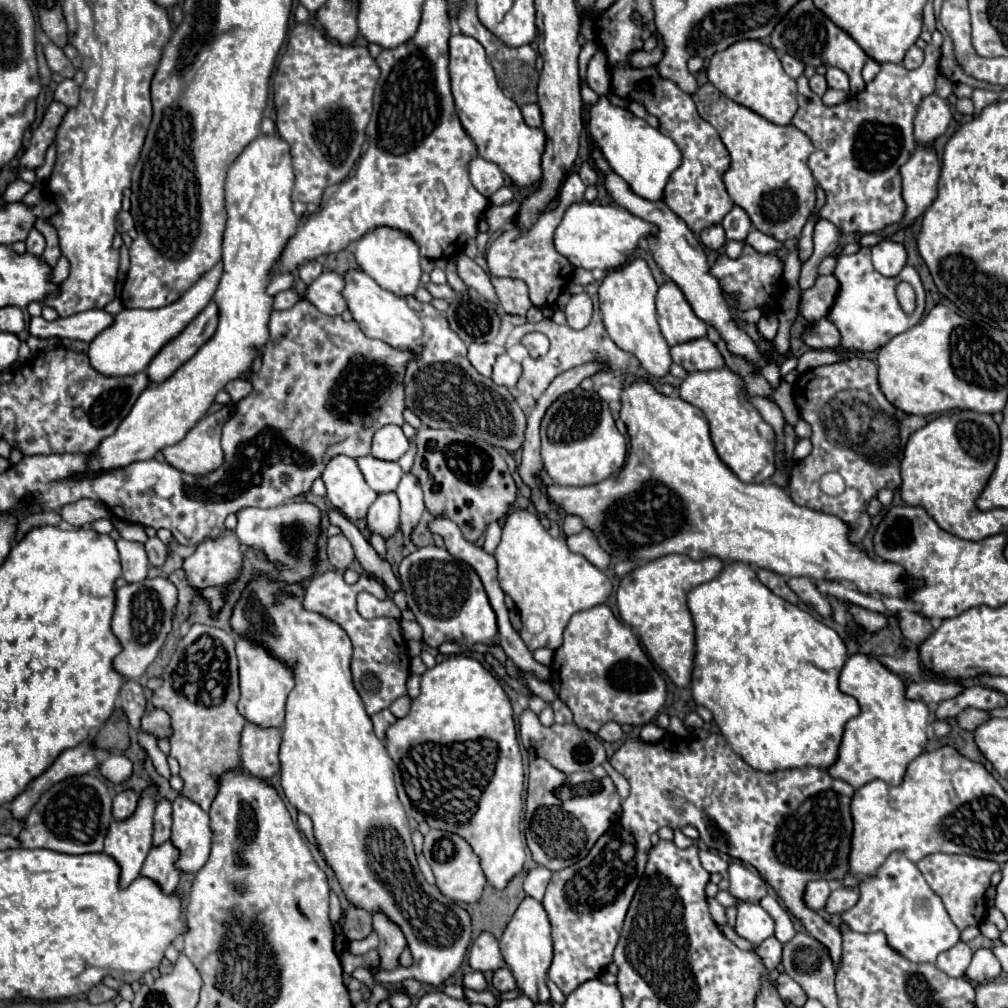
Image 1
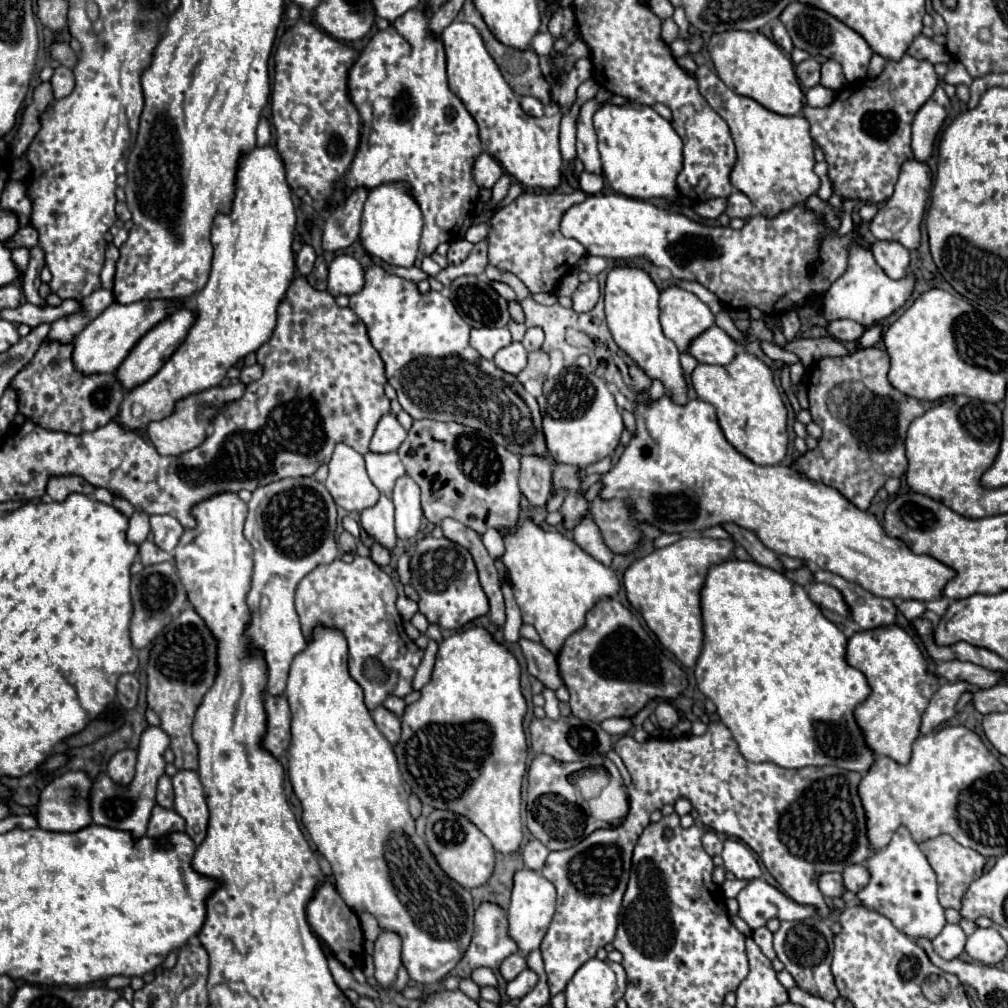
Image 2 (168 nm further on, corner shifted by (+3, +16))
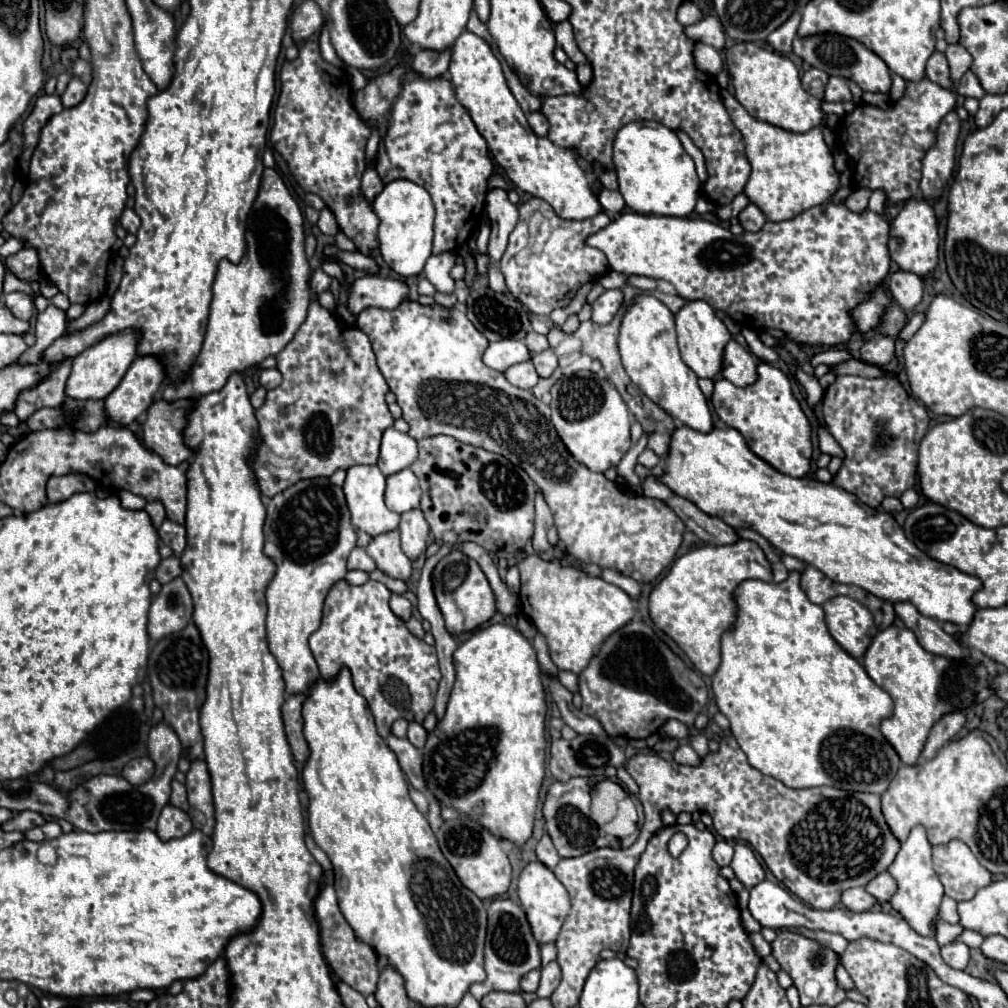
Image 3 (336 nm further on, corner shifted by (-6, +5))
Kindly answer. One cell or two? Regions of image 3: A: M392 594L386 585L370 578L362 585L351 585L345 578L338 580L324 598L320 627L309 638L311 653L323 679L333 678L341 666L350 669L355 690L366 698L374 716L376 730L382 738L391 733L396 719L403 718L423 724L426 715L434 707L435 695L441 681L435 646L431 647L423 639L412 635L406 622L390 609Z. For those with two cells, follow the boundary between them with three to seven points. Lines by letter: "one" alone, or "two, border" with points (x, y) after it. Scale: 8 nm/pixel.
A: one

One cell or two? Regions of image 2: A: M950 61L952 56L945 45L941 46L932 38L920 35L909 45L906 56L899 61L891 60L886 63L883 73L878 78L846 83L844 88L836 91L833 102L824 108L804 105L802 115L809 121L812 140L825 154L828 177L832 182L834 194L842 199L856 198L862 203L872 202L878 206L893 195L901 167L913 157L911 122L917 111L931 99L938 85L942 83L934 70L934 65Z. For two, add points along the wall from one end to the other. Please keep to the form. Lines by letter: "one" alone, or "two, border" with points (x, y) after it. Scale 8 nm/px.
A: two, border (907, 53), (917, 59), (927, 59), (933, 65)

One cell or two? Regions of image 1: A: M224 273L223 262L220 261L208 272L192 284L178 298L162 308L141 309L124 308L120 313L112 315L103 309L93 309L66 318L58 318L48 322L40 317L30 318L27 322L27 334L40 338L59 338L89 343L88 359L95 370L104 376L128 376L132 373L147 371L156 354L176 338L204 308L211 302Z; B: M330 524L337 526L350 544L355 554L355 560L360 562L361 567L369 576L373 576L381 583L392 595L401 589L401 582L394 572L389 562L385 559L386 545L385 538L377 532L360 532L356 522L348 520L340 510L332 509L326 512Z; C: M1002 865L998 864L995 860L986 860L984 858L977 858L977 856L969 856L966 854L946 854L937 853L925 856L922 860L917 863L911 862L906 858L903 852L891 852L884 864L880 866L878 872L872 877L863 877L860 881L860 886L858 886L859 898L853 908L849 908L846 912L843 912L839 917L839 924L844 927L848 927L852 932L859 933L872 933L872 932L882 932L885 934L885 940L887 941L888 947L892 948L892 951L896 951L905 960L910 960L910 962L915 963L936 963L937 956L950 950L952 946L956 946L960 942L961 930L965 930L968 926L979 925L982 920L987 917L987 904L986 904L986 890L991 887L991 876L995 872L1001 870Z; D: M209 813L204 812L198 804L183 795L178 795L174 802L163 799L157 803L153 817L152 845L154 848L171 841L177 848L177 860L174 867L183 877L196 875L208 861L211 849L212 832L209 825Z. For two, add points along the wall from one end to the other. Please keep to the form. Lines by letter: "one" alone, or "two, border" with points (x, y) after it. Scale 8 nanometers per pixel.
A: two, border (114, 315), (111, 325), (102, 330), (89, 343)
B: two, border (367, 534), (366, 536), (371, 547), (384, 558)
C: two, border (916, 863), (915, 866), (927, 885), (941, 900), (949, 919), (960, 930)
D: two, border (172, 803), (172, 822), (170, 840)

